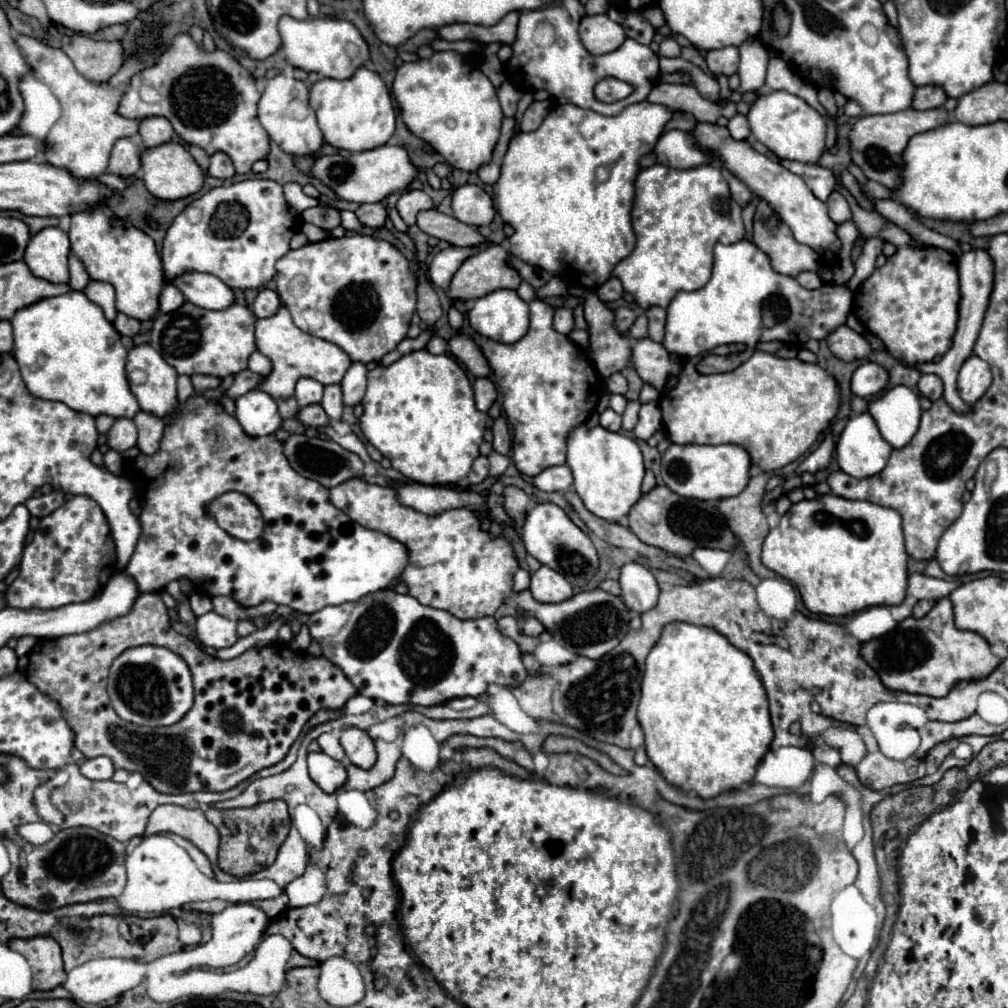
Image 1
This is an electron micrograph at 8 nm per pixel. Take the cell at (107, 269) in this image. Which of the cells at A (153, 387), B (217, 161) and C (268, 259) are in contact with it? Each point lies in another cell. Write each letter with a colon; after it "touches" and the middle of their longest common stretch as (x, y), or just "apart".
A: apart
B: apart
C: touches (162, 267)

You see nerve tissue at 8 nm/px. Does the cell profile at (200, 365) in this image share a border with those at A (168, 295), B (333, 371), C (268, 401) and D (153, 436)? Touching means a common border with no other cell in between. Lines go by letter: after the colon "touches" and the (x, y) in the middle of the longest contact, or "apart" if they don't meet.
A: touches (174, 310)
B: touches (255, 335)
C: apart
D: apart

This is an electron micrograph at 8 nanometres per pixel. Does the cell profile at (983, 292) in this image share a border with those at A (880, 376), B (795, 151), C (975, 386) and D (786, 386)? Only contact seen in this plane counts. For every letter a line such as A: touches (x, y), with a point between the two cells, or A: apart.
A: apart
B: apart
C: touches (956, 381)
D: apart

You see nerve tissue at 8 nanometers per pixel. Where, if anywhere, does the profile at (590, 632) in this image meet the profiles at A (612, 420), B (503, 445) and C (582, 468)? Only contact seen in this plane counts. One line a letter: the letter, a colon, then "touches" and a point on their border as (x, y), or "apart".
A: apart
B: apart
C: apart

